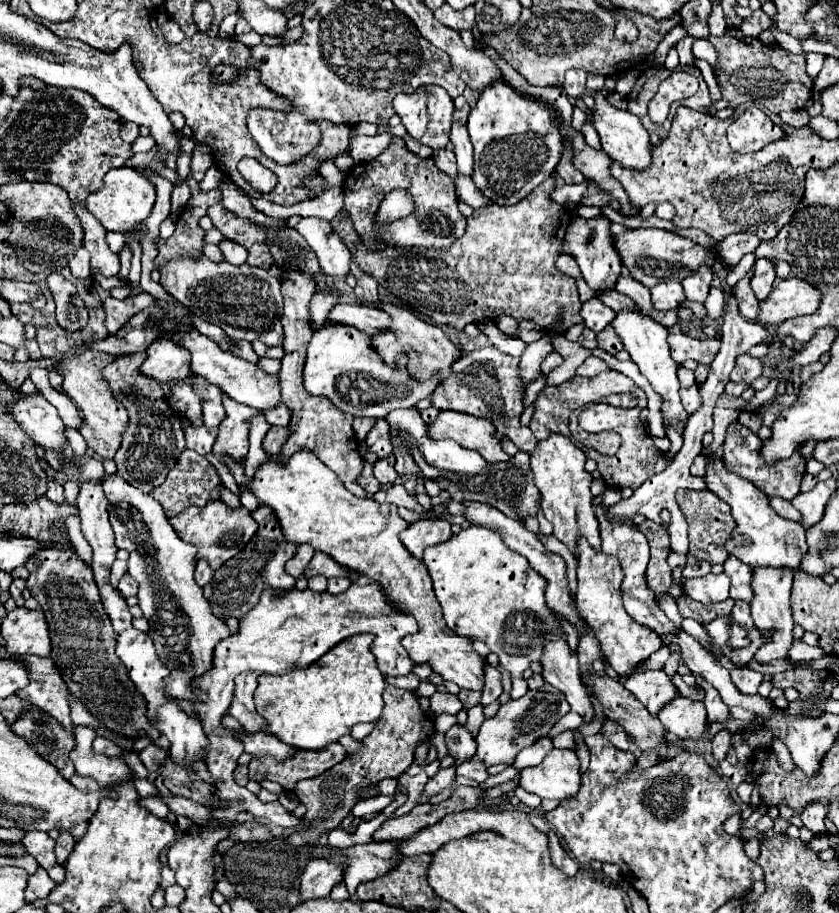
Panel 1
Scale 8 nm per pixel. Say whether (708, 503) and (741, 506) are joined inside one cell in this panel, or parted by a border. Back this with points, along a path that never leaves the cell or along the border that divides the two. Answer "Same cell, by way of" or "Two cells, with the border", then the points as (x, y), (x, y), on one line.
Two cells, with the border (706, 489), (716, 494), (719, 499), (722, 499), (730, 506), (732, 516), (736, 521), (736, 527), (732, 532), (731, 538), (725, 545), (729, 555)

